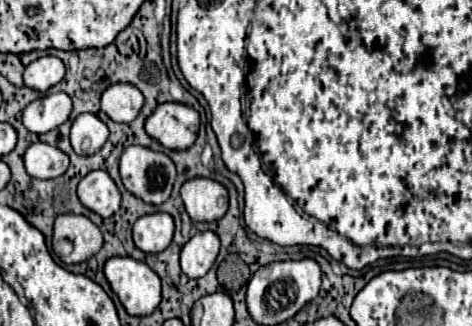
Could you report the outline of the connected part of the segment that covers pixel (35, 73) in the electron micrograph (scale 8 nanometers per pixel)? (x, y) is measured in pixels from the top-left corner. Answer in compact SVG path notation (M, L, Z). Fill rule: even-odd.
M46 55L46 57L32 61L26 67L24 85L32 87L36 91L46 91L52 85L60 83L64 79L64 73L66 73L66 65L62 63L62 59L58 59L54 55Z

